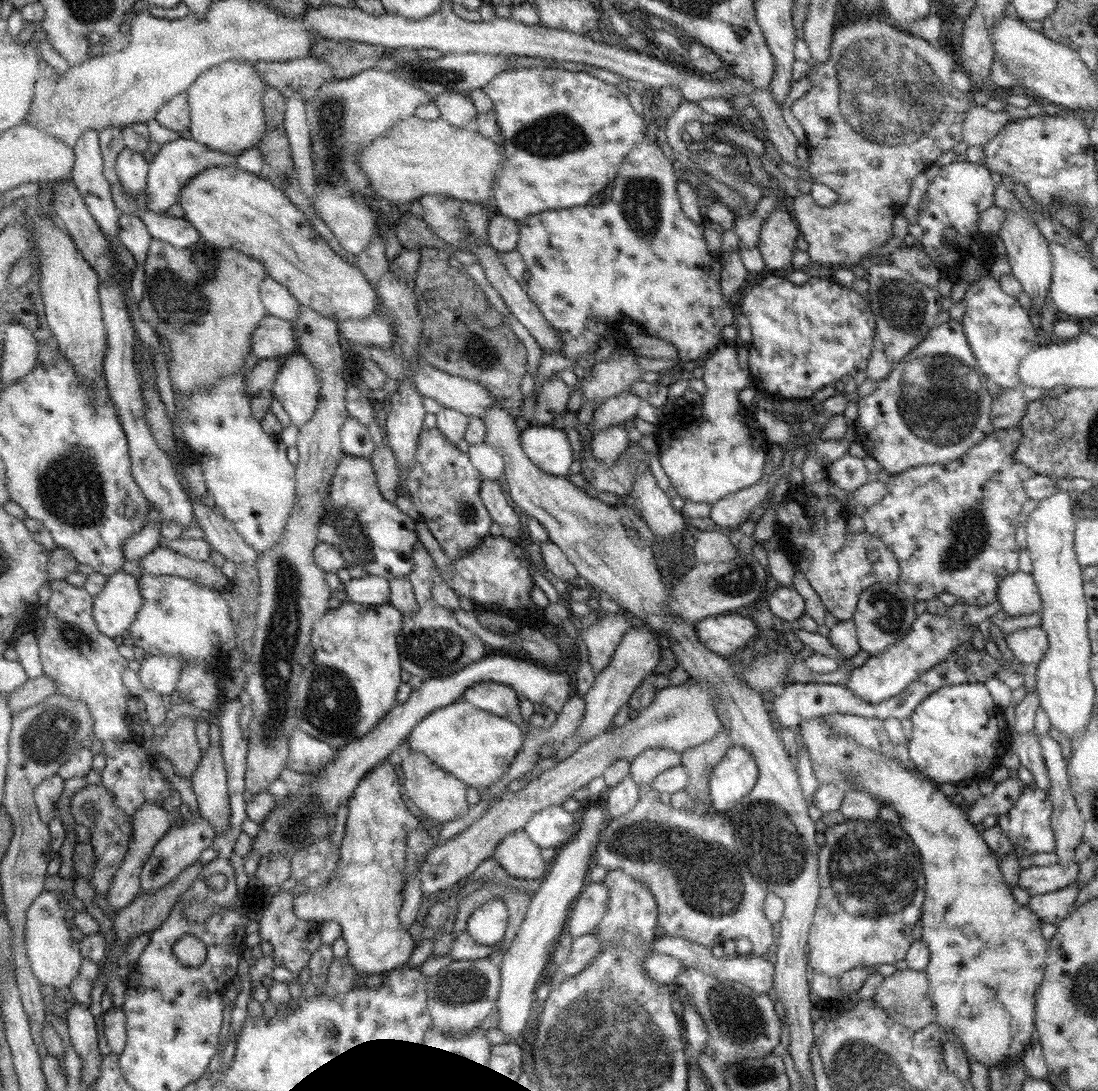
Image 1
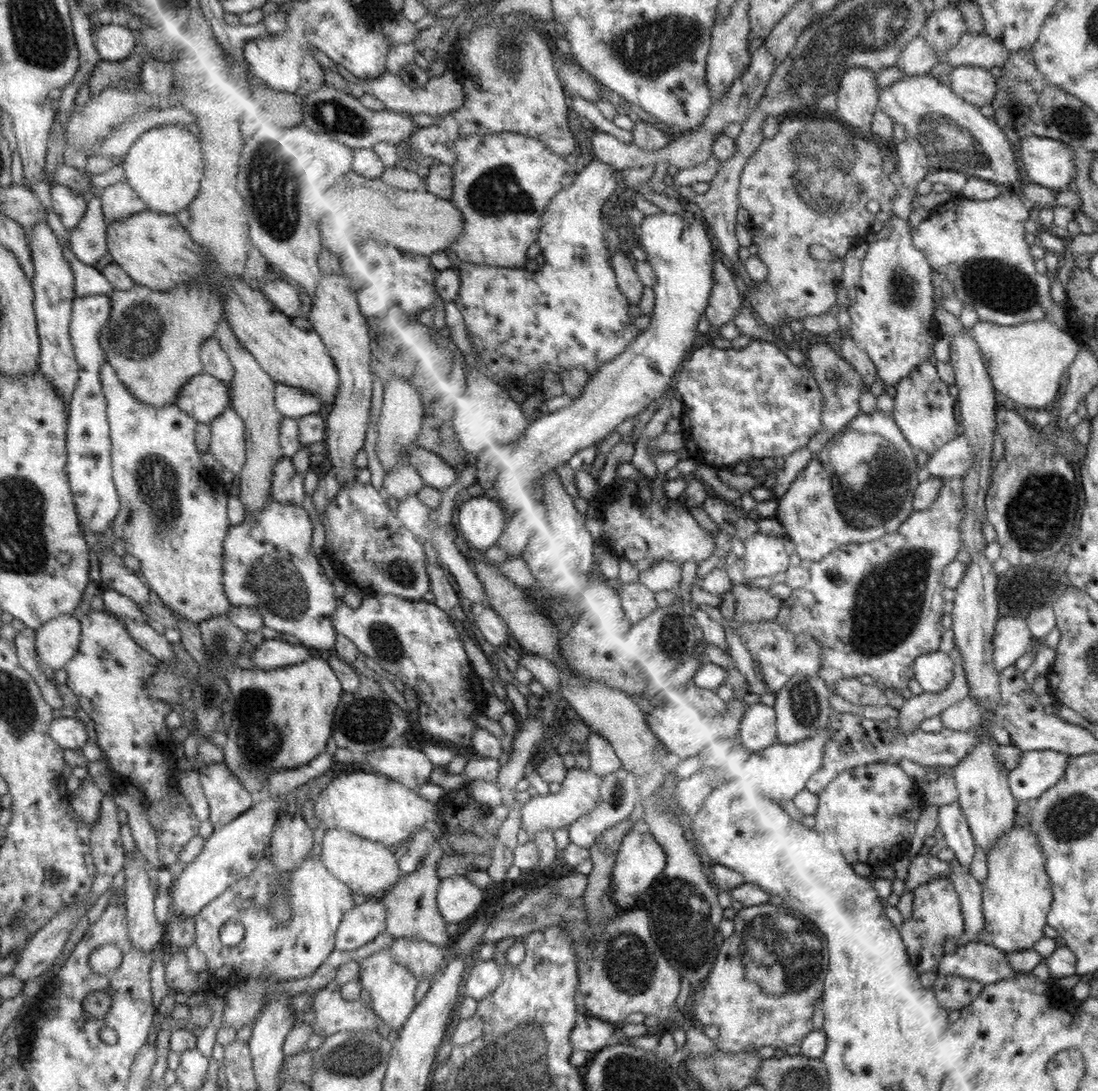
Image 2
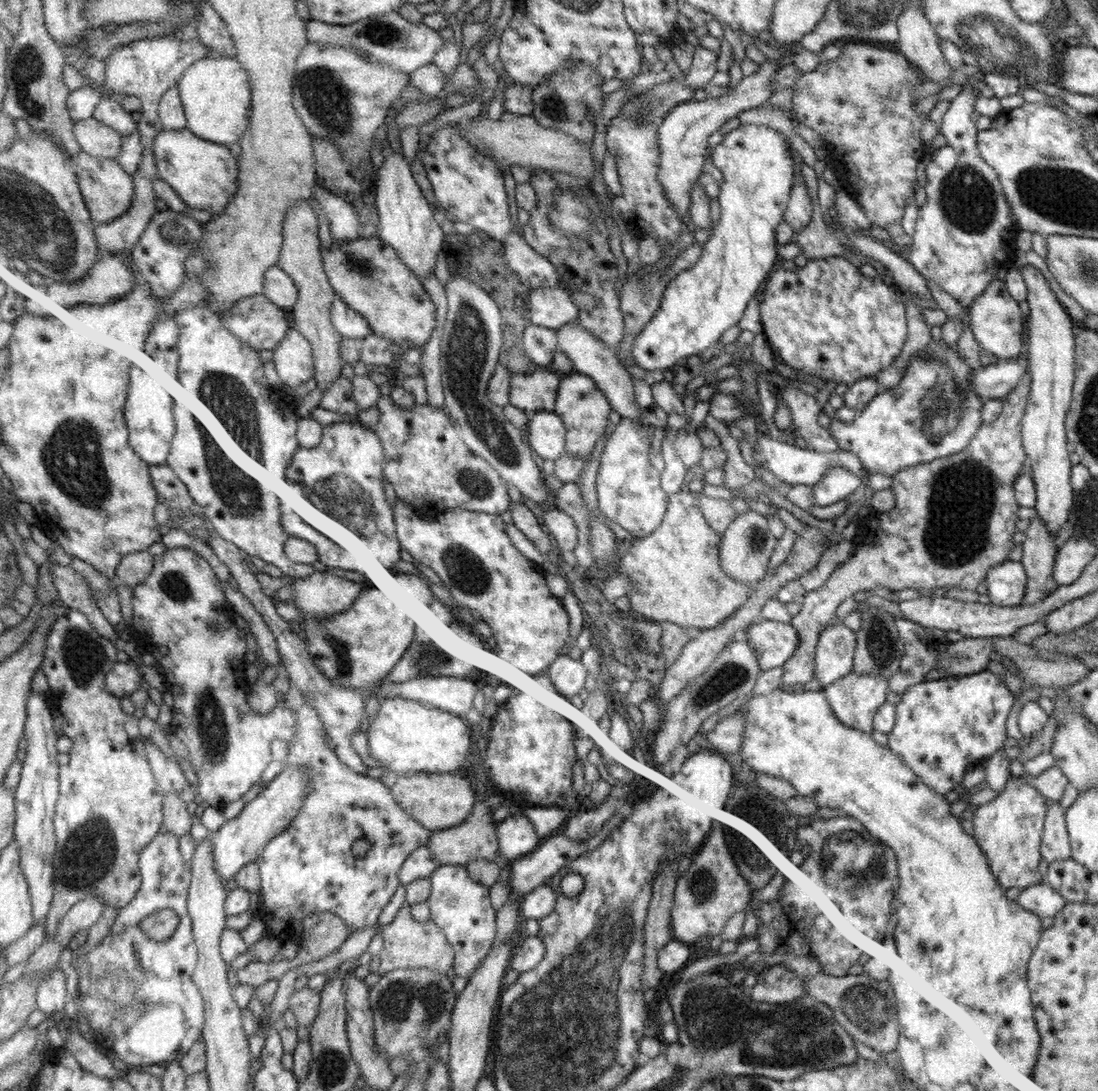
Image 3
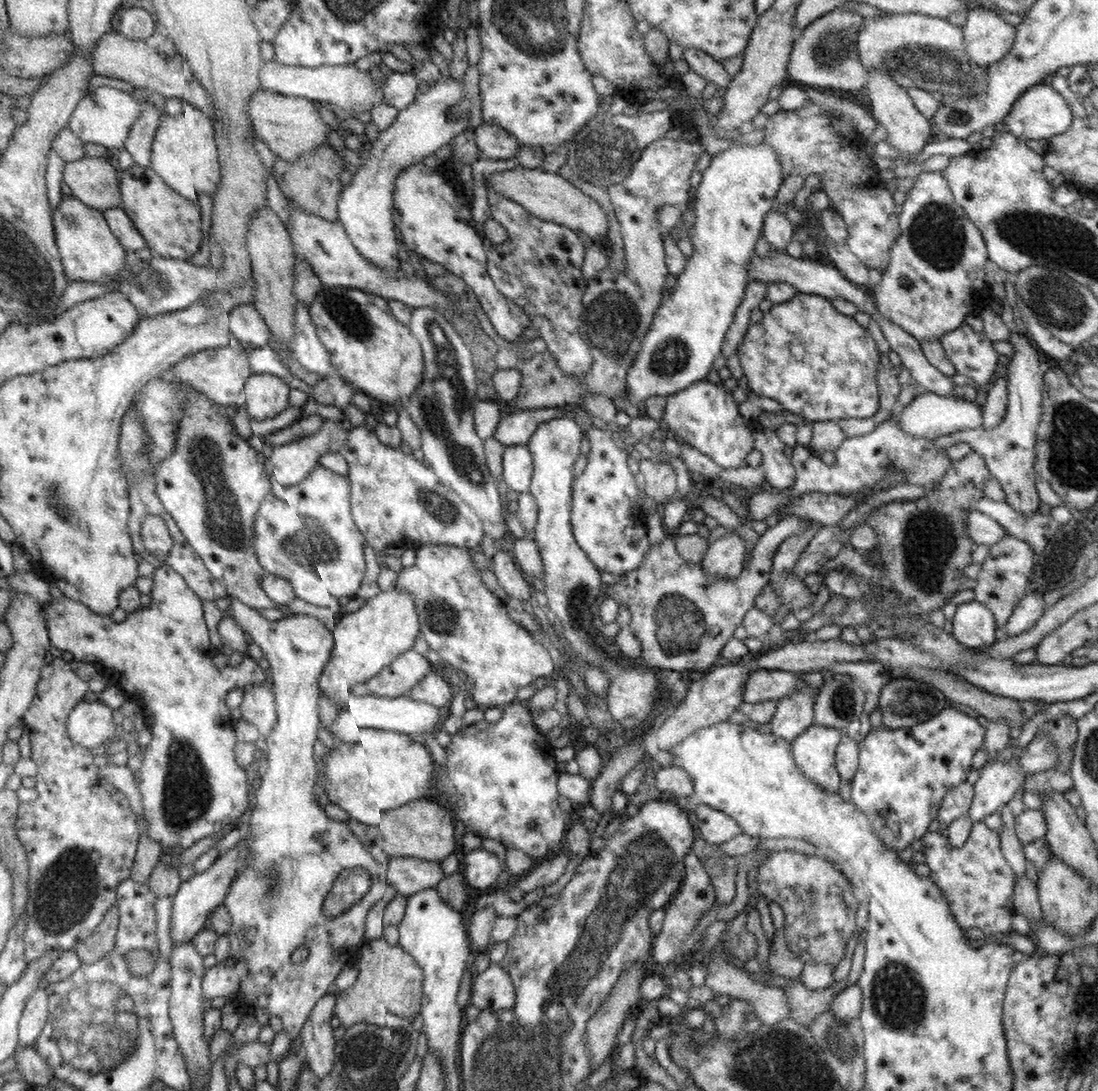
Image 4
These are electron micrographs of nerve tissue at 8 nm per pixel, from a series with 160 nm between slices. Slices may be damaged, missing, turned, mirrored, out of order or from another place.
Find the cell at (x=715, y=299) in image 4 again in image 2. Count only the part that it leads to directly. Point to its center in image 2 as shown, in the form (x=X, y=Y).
(x=678, y=248)

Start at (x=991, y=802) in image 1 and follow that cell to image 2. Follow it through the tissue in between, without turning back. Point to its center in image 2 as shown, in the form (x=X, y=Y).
(x=923, y=868)

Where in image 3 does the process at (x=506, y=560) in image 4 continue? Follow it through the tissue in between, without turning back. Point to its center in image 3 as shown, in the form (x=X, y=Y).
(x=523, y=518)

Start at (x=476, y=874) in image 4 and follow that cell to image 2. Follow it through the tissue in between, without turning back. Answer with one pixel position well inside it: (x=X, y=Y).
(x=459, y=898)

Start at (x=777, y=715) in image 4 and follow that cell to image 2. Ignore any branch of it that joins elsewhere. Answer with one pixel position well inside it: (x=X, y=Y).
(x=757, y=729)

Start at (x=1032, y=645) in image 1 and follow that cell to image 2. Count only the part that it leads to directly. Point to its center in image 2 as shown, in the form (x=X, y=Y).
(x=966, y=717)

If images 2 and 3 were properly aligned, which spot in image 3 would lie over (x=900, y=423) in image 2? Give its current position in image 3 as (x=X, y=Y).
(x=969, y=341)

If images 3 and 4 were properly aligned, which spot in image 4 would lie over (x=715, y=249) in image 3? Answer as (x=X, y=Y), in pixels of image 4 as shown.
(x=681, y=291)

